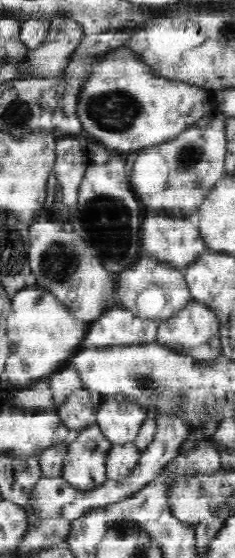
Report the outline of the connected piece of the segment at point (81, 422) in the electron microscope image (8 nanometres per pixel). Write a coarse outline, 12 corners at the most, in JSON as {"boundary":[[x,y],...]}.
{"boundary":[[77,390],[55,410],[68,430],[96,424],[101,393]]}

